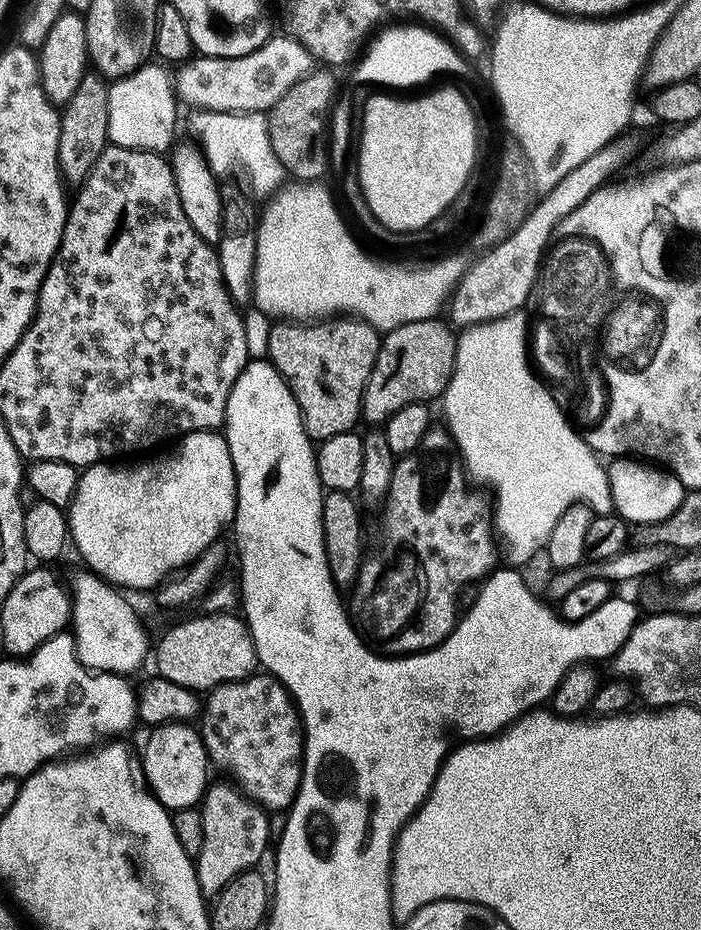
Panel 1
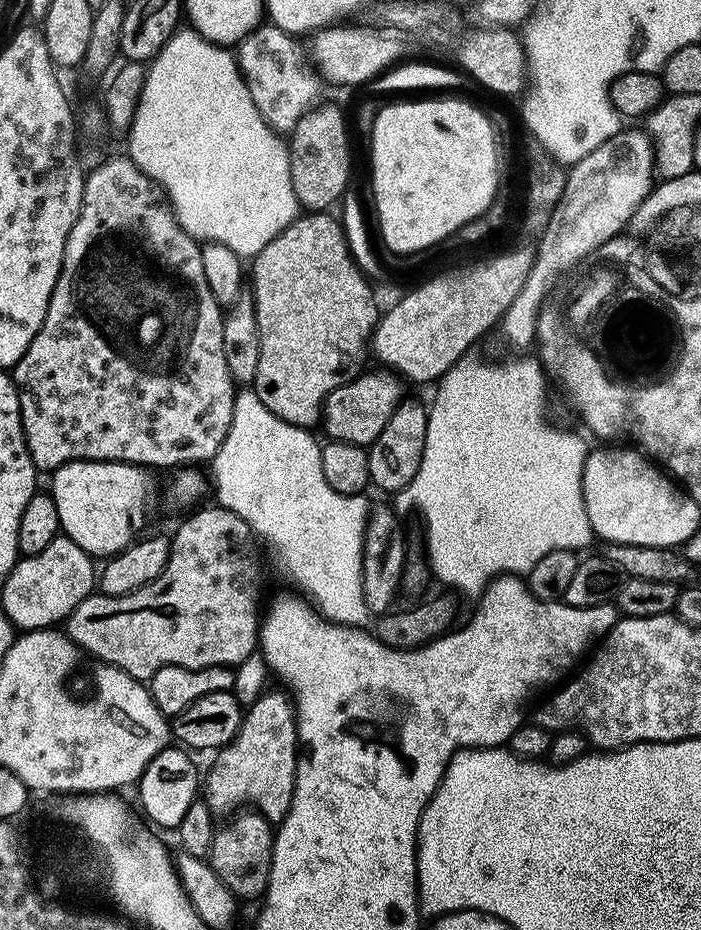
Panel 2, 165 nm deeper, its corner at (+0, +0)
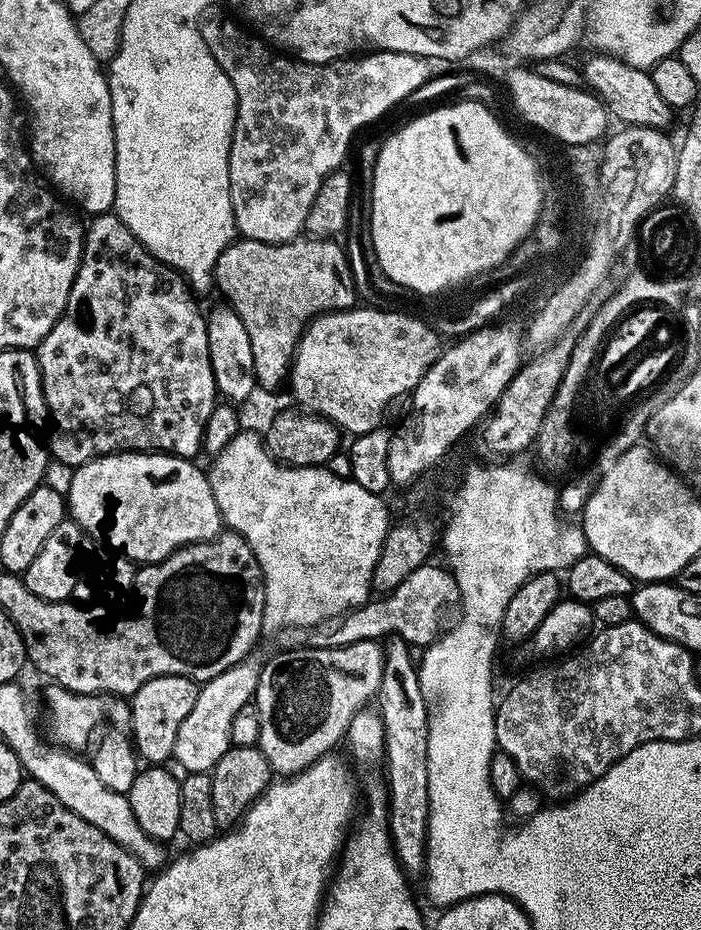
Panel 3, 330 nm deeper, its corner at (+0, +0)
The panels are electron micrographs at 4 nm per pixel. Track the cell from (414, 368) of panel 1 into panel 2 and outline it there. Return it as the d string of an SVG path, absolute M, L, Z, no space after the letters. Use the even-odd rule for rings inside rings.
M380 370L380 373L370 372L357 380L351 380L340 384L324 400L322 429L324 428L325 437L329 441L371 446L378 434L382 434L386 422L390 422L390 414L394 414L394 410L399 406L405 395L405 385L399 375L388 370Z

